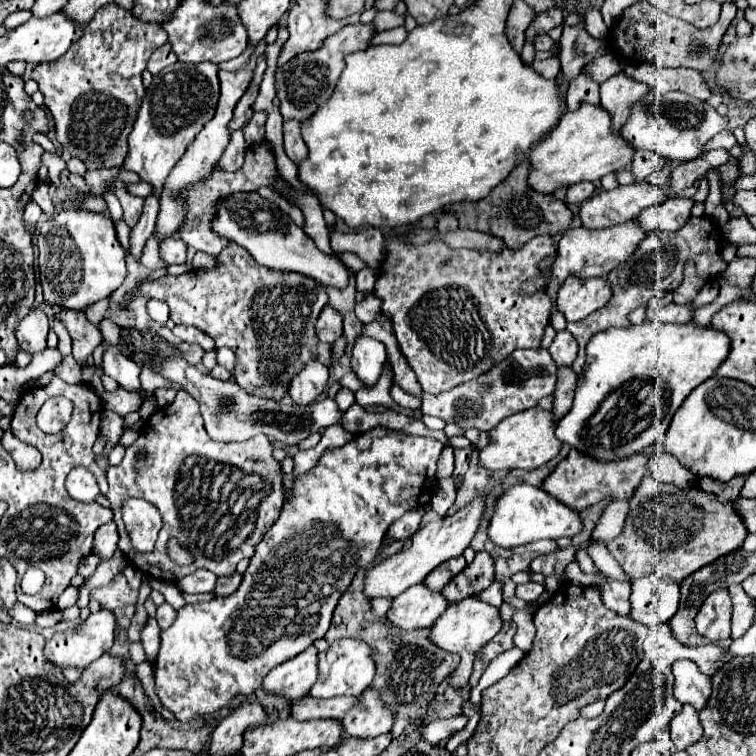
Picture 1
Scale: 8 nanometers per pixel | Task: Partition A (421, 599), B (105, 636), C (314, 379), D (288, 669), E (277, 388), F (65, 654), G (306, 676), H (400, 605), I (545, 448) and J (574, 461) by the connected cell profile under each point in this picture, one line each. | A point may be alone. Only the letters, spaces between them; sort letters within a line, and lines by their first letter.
A H
B F
C
D G
E
I
J

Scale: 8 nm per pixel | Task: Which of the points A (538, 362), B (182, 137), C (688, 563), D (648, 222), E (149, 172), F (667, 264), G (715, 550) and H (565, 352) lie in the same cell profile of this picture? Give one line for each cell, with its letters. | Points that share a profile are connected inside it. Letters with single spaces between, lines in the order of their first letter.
A
B E
C G
D
F
H

